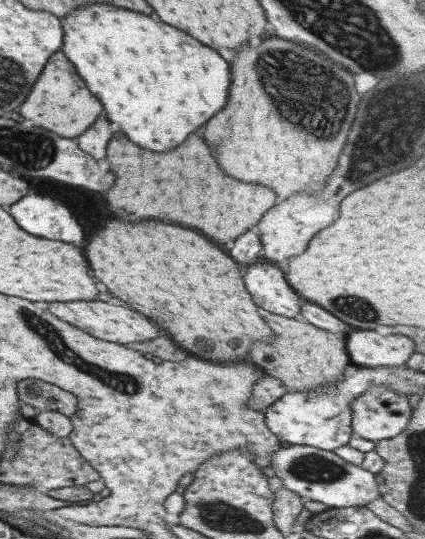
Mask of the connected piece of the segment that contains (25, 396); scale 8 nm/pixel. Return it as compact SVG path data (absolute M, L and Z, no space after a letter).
M33 378L21 380L17 384L17 390L19 390L19 398L25 404L36 408L37 412L53 410L71 419L79 406L77 398L71 392L65 392L59 386L51 386L41 380L33 380Z

